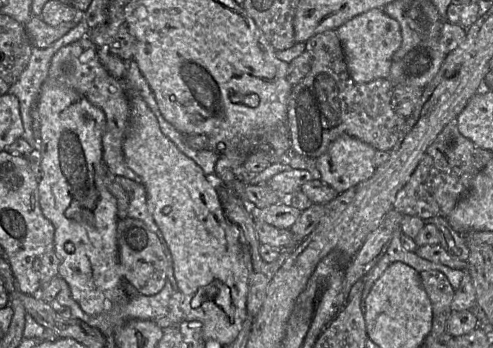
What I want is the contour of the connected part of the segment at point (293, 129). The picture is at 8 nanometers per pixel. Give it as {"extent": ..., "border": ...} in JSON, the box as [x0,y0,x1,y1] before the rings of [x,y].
{"extent":[288,30,406,158],"border":[[[335,30],[318,33],[306,41],[312,57],[309,73],[295,86],[288,103],[288,126],[294,153],[317,158],[343,134],[353,136],[376,150],[390,151],[398,141],[406,119],[393,109],[394,86],[390,80],[356,83],[350,76],[343,48]]]}

